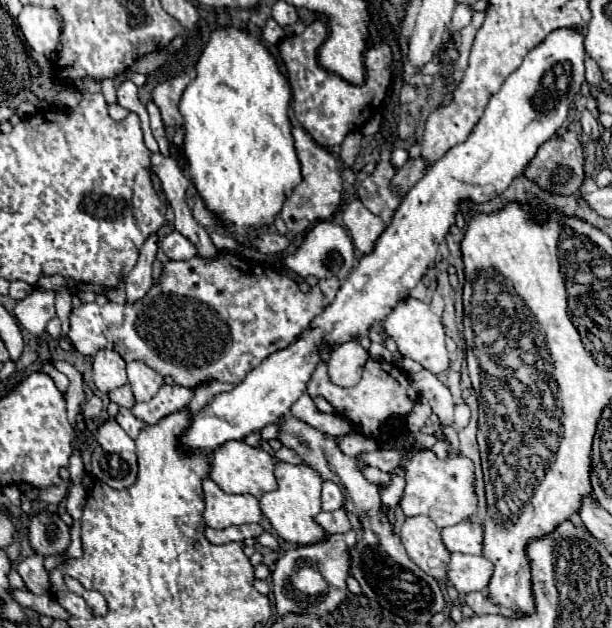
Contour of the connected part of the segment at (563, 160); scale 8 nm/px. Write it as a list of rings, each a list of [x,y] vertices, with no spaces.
[[[567,131],[563,135],[555,135],[549,141],[545,141],[537,155],[533,157],[533,161],[527,165],[527,169],[523,171],[523,177],[527,177],[529,181],[533,181],[539,189],[549,191],[553,195],[575,195],[585,179],[585,171],[583,171],[583,149],[581,143],[577,139],[577,135],[573,131]]]

